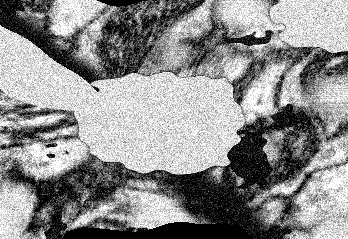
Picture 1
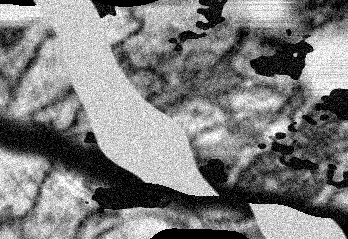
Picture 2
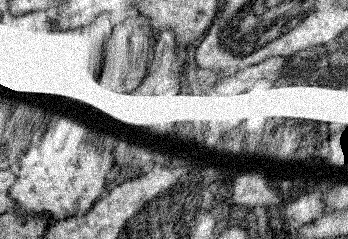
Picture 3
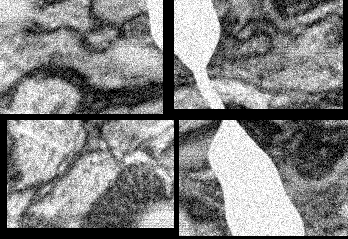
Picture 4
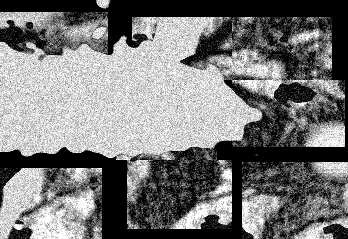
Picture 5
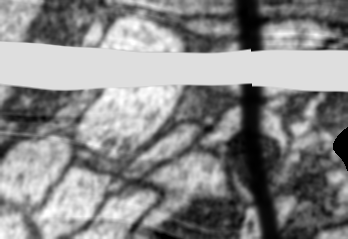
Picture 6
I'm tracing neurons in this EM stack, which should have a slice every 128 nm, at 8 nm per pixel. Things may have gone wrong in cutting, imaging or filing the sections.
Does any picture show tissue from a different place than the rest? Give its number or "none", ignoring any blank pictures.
none

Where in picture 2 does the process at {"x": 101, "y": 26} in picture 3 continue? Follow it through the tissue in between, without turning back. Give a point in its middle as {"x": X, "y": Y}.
{"x": 62, "y": 117}

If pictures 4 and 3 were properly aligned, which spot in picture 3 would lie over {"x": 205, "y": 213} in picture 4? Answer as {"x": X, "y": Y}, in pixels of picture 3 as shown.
{"x": 262, "y": 206}

